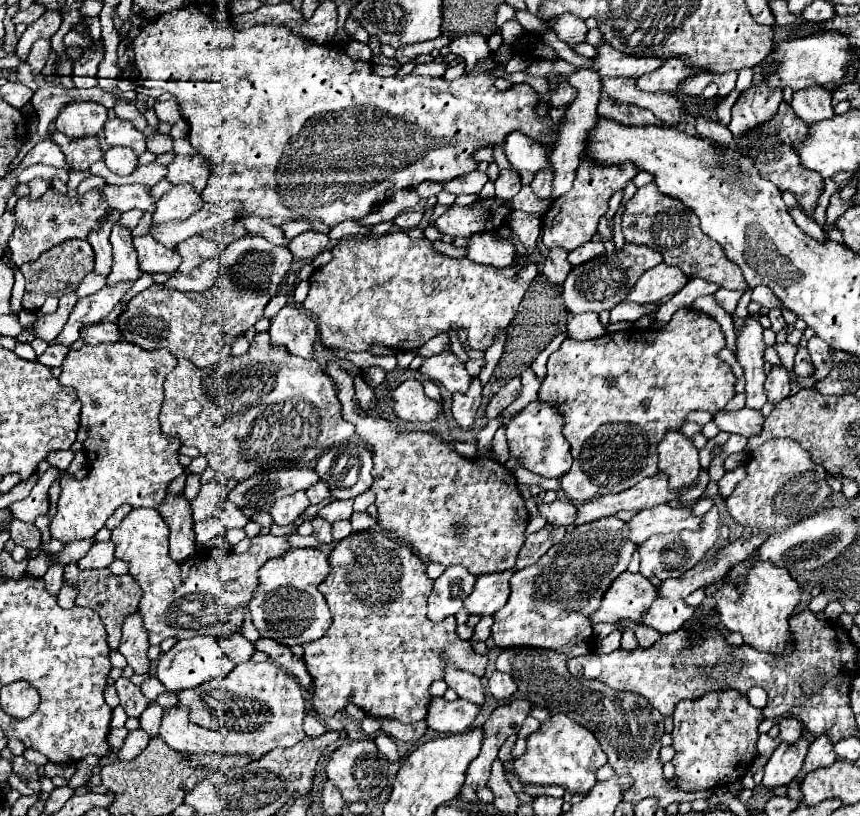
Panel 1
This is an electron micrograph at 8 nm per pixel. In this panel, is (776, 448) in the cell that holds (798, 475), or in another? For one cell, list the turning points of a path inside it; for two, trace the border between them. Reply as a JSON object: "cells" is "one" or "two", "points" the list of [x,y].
{"cells":"one","points":[[788,461]]}

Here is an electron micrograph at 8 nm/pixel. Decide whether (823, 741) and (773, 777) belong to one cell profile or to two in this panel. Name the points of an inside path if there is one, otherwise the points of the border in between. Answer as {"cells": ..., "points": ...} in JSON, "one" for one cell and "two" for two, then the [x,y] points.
{"cells":"two","points":[[796,780],[797,775],[801,772],[801,769],[803,768],[803,763],[805,757],[807,756],[807,751],[810,744]]}

